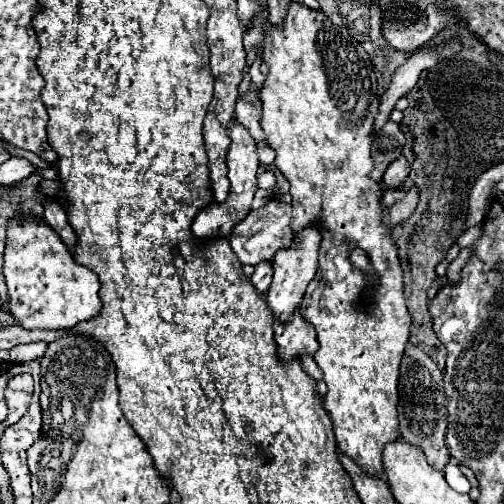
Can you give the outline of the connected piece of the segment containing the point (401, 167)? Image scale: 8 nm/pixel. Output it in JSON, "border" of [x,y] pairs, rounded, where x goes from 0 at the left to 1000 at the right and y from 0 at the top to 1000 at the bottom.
{"border":[[[794,312],[766,335],[758,359],[770,375],[794,375],[802,367],[802,355],[810,351],[810,343],[813,343],[813,327],[802,312]]]}

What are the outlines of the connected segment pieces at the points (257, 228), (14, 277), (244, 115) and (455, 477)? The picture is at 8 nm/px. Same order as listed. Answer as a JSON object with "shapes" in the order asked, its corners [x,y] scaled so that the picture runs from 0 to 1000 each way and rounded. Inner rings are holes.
{"shapes":[[[[556,395],[532,399],[524,411],[504,415],[496,423],[496,442],[472,442],[456,466],[456,490],[476,514],[480,526],[512,526],[520,518],[540,518],[552,494],[567,494],[579,482],[579,454],[575,454],[575,431],[579,407],[560,403]]],[[[48,435],[44,442],[16,442],[8,554],[20,589],[16,613],[48,653],[143,653],[159,637],[187,633],[202,613],[190,542],[155,526],[143,498],[87,438]]],[[[500,169],[492,185],[472,192],[468,200],[468,244],[484,248],[492,264],[520,288],[532,288],[524,260],[516,256],[516,173]]],[[[897,907],[889,911],[889,923],[881,927],[881,942],[885,942],[885,954],[889,954],[905,974],[913,974],[913,978],[929,978],[929,974],[933,974],[929,950],[913,938],[909,919],[905,919]]]]}

